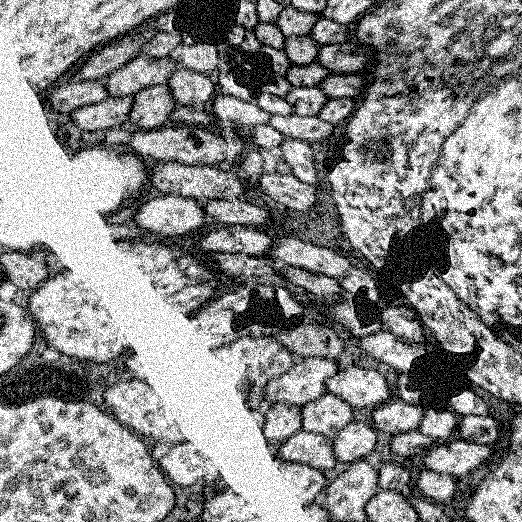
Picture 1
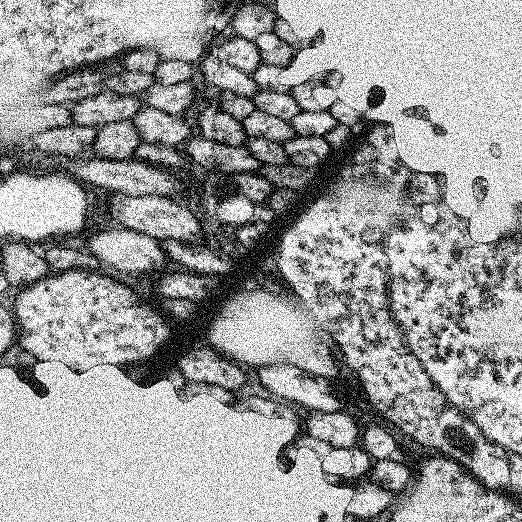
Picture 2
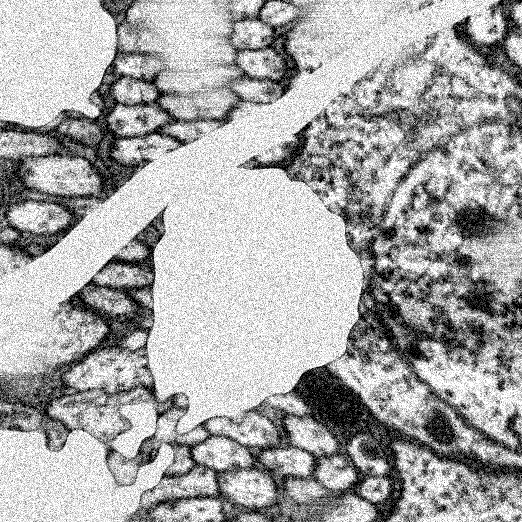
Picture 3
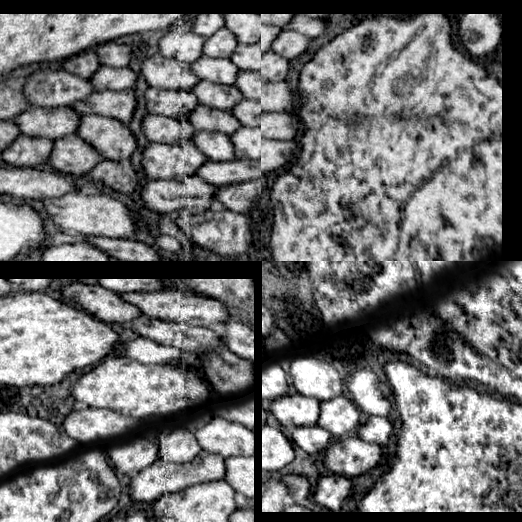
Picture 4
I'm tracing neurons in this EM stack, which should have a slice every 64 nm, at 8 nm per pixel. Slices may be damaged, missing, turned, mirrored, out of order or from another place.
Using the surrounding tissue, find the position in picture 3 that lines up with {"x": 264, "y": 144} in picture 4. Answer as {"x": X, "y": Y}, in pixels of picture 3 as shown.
{"x": 241, "y": 107}

